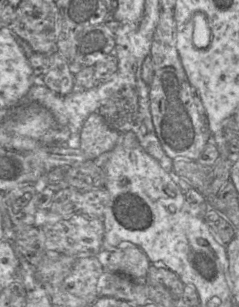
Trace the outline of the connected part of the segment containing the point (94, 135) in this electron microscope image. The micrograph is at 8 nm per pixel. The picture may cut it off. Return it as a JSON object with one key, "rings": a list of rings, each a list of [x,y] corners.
{"rings":[[[92,113],[81,129],[80,149],[89,159],[96,159],[111,151],[120,137],[121,133],[110,127],[100,113]]]}

